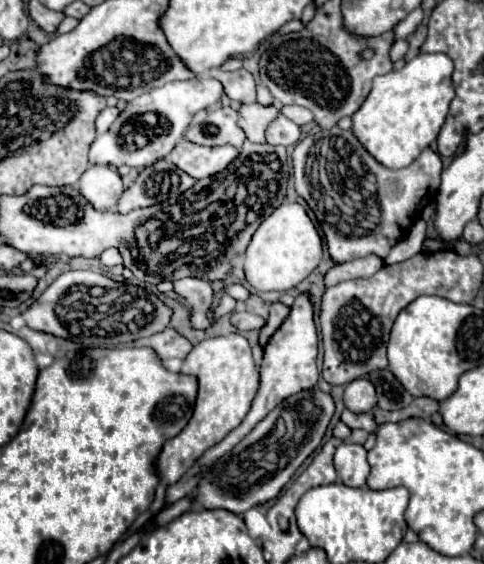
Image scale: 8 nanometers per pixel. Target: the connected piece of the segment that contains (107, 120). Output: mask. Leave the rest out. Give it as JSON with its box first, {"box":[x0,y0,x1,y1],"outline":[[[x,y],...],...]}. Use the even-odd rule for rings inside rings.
{"box":[95,106,120,132],"outline":[[[107,106],[103,111],[97,116],[95,127],[97,132],[105,132],[116,120],[120,113],[117,107]]]}

